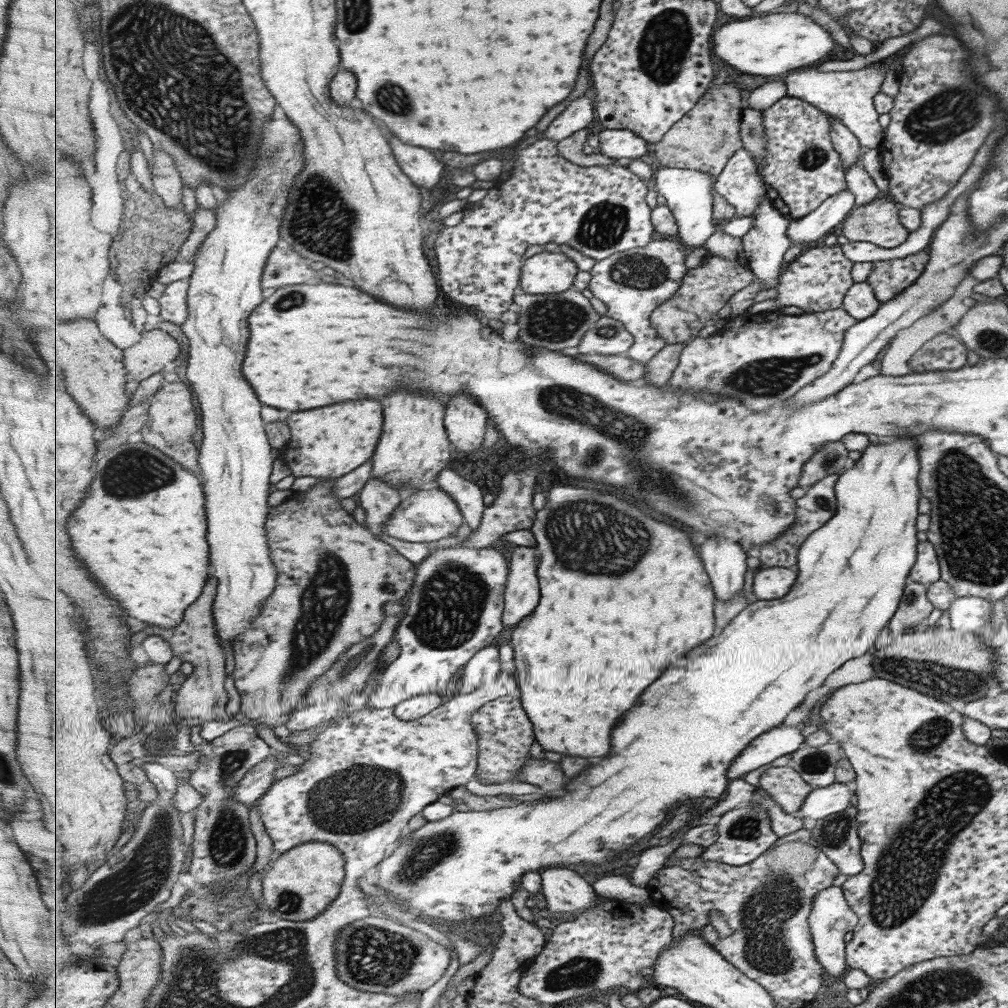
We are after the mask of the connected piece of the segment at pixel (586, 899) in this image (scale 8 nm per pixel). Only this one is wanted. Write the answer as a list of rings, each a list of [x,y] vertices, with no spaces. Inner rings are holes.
[[[555,867],[542,872],[543,891],[551,912],[587,912],[596,908],[600,896],[595,888],[573,868]]]

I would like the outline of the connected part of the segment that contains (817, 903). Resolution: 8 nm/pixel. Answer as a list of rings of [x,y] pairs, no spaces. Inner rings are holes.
[[[829,886],[829,889],[819,890],[813,897],[813,908],[810,916],[814,955],[817,962],[824,966],[829,981],[832,983],[832,978],[839,978],[845,970],[845,961],[843,960],[843,934],[849,932],[856,925],[855,913],[847,906],[841,894],[839,886]]]

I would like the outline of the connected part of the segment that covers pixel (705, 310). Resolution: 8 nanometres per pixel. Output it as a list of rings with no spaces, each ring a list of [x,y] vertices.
[[[708,253],[702,265],[689,270],[676,296],[652,314],[652,326],[657,328],[667,345],[691,343],[699,338],[699,332],[708,325],[708,321],[711,321],[719,310],[723,310],[735,294],[752,285],[755,278],[745,260],[731,260]]]

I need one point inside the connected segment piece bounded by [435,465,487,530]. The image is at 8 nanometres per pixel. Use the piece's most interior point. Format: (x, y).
(468, 495)

